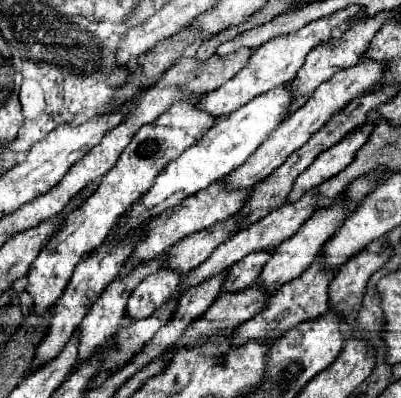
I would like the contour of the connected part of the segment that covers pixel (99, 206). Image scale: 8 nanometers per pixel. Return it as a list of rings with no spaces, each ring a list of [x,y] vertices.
[[[200,96],[180,98],[168,108],[168,112],[164,112],[164,116],[140,128],[138,134],[128,144],[128,148],[122,152],[112,172],[108,172],[102,178],[96,192],[88,196],[86,202],[66,218],[64,228],[60,228],[60,232],[40,250],[40,256],[32,262],[32,268],[28,272],[28,286],[26,286],[26,290],[34,296],[34,304],[32,304],[34,310],[42,314],[56,304],[60,292],[64,292],[74,272],[74,266],[82,260],[82,256],[86,256],[106,240],[118,218],[132,206],[132,202],[144,196],[144,192],[154,184],[156,176],[164,170],[164,166],[168,166],[168,162],[176,160],[176,156],[180,156],[192,144],[196,144],[196,140],[200,140],[200,136],[204,136],[204,132],[208,132],[208,128],[212,128],[212,124],[220,120],[200,110],[198,104],[200,104]]]

